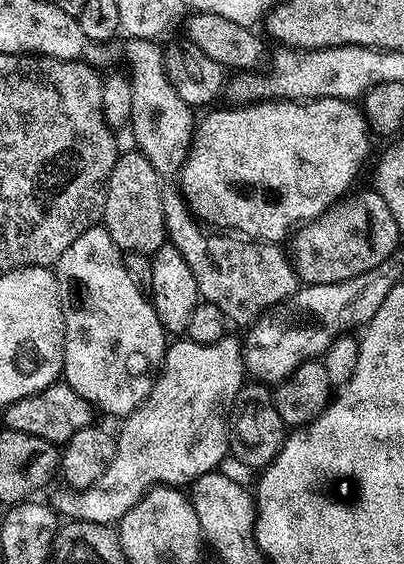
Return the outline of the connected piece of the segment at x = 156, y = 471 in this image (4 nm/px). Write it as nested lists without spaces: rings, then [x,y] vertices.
[[[233,336],[221,338],[212,344],[171,341],[166,347],[166,358],[157,371],[150,395],[133,413],[121,419],[122,431],[117,431],[116,452],[108,468],[88,488],[61,488],[56,491],[52,500],[54,510],[66,520],[117,524],[155,486],[161,484],[182,488],[193,484],[200,476],[215,473],[230,454],[230,410],[238,399],[247,374],[243,343],[239,339],[237,342]]]

